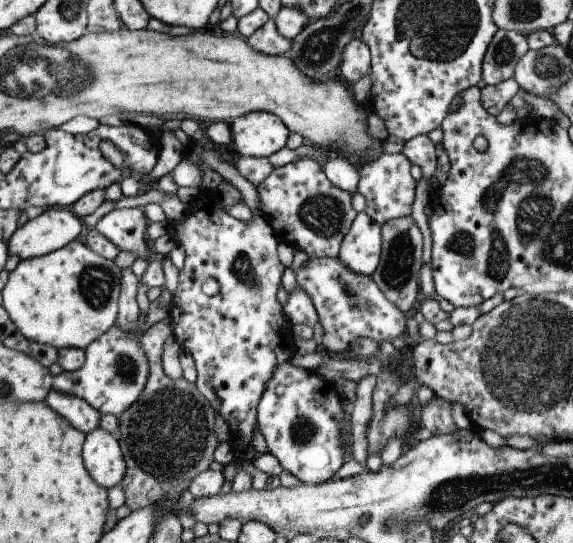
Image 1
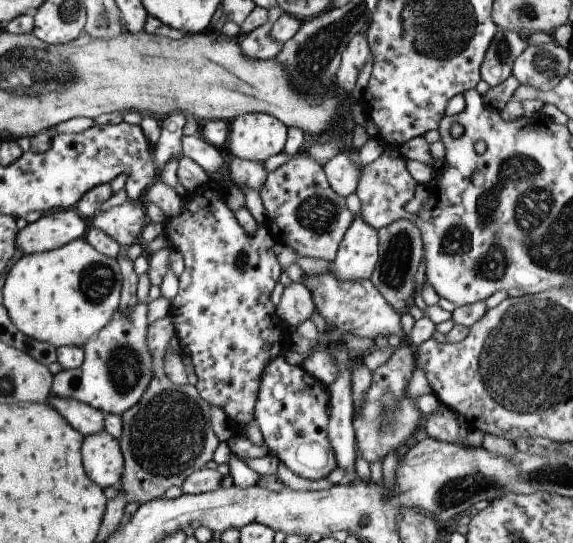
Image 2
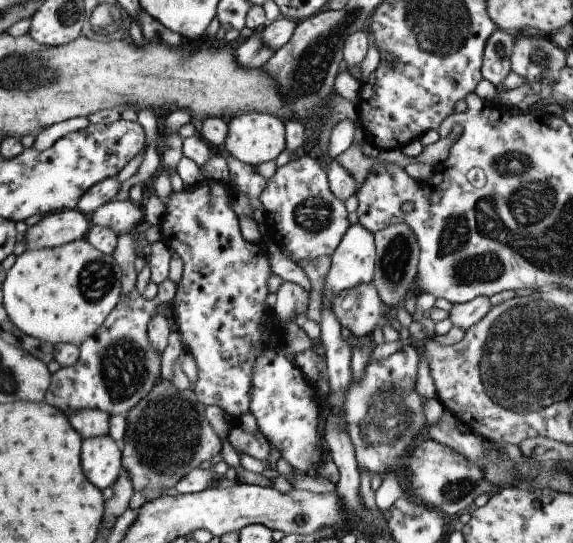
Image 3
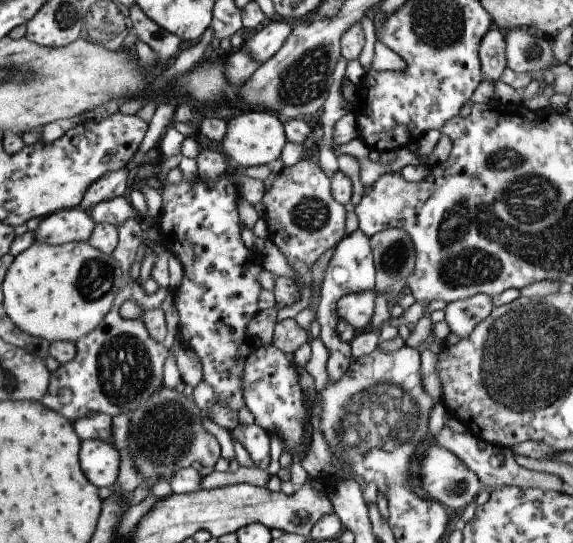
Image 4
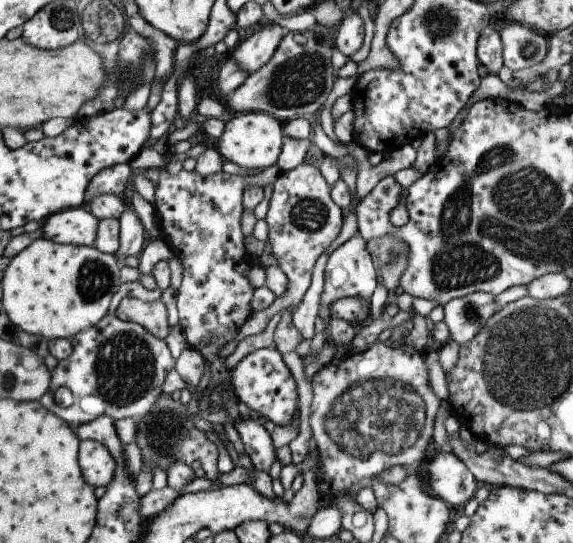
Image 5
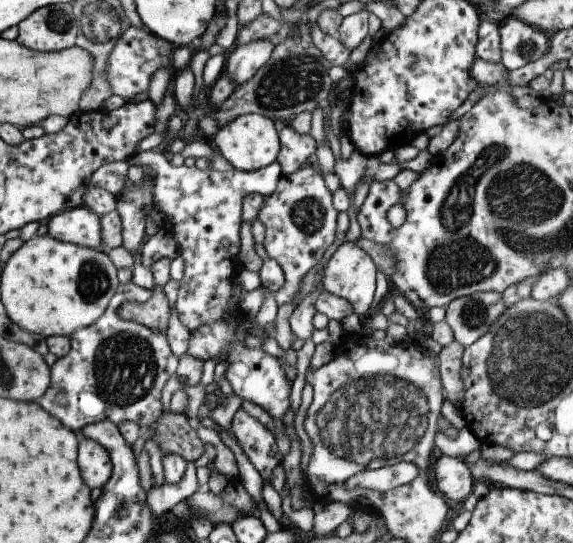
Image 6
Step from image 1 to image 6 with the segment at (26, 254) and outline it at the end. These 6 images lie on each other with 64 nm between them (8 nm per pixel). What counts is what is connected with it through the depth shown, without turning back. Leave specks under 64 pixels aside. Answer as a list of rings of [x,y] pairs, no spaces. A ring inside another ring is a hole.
[[[88,207],[65,210],[46,221],[48,236],[65,243],[103,250],[101,244],[101,218]]]

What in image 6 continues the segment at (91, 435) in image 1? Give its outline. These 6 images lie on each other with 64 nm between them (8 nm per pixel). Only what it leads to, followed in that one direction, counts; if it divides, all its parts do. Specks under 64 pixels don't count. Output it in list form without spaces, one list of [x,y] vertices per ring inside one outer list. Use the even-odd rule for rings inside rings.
[[[92,438],[83,439],[77,448],[78,466],[88,488],[103,488],[112,476],[109,452]]]

